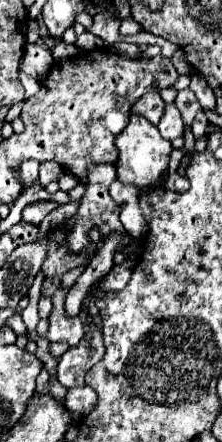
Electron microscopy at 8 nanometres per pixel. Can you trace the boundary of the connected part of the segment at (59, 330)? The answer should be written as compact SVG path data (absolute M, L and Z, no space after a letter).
M57 289L53 295L53 311L49 317L49 341L65 341L69 347L77 347L79 341L83 339L83 323L79 317L69 319L63 311L63 301L65 301L65 291Z

